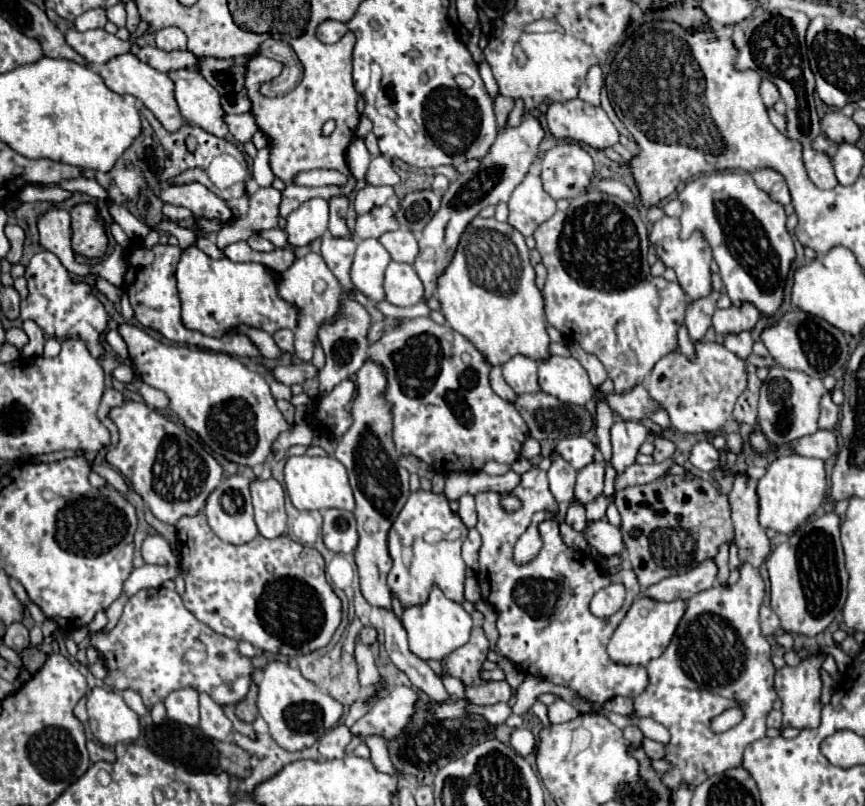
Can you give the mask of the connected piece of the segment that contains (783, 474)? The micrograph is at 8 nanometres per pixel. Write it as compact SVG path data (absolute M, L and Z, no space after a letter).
M782 455L776 457L766 475L758 481L758 505L760 505L760 525L764 529L774 529L778 533L792 533L802 525L824 501L826 497L826 469L822 459L802 457L802 455Z

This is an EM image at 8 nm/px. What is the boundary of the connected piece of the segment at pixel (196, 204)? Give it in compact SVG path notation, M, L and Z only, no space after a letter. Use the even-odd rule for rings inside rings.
M198 181L184 183L184 185L166 185L160 189L158 197L164 203L188 207L198 217L206 217L206 219L218 217L222 221L232 219L232 213L228 209L226 201L220 199L218 195L214 195L208 187L204 187Z

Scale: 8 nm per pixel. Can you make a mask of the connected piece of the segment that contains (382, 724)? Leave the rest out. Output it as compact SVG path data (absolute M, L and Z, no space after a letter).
M394 687L388 697L376 701L372 709L358 719L350 731L352 735L372 735L378 733L386 739L396 737L410 721L416 703L416 691L410 687Z

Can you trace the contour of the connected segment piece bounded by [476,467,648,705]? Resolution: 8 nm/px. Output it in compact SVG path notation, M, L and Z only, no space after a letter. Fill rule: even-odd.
M538 467L522 473L514 491L518 491L522 507L512 513L502 507L500 493L476 493L476 529L482 535L477 578L482 599L488 601L498 615L496 629L500 639L496 643L496 653L510 659L522 673L532 677L540 675L554 685L566 685L594 705L604 705L616 695L634 699L648 685L646 669L642 665L614 663L606 653L606 645L614 629L630 609L632 601L640 595L634 571L624 567L612 575L598 567L594 559L566 547L556 521L540 523L540 537L544 541L542 549L530 563L516 565L514 545L526 527L530 527L532 515L542 509L556 509L556 501L548 489L546 471ZM610 583L622 583L626 587L626 601L616 615L606 619L594 617L588 609L590 599L596 591Z

